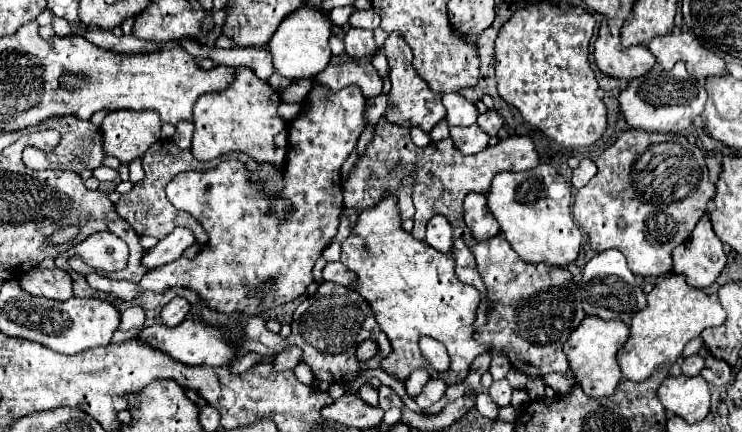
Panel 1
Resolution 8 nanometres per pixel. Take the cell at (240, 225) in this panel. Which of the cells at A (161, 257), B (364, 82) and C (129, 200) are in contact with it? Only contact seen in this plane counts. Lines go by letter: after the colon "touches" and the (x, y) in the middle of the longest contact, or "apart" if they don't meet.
A: touches (166, 263)
B: touches (341, 88)
C: touches (186, 211)

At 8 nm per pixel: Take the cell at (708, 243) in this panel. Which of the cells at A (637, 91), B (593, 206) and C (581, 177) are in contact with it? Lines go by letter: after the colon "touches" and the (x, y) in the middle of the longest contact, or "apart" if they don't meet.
A: apart
B: touches (672, 257)
C: apart

